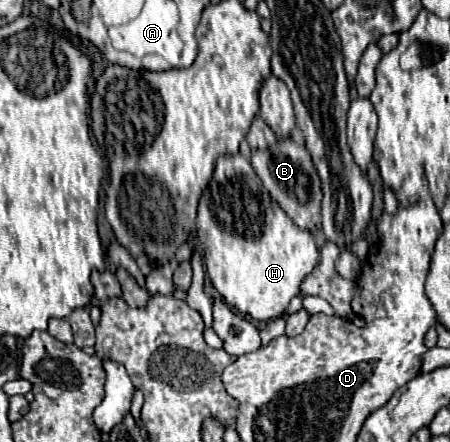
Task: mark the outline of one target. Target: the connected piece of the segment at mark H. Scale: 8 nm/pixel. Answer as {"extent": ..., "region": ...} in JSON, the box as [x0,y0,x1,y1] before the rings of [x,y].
{"extent":[196,154,320,322],"region":[[[242,154],[216,160],[214,176],[198,204],[196,236],[212,286],[228,306],[260,322],[286,314],[304,278],[320,262],[314,236],[292,224]]]}

